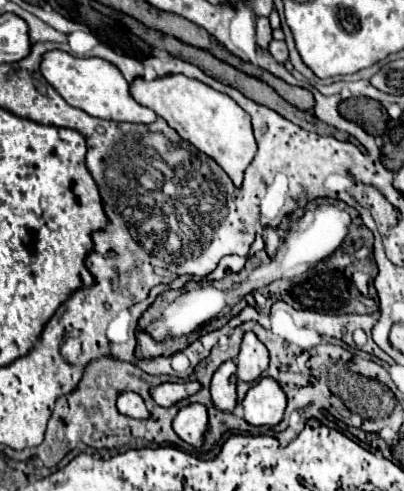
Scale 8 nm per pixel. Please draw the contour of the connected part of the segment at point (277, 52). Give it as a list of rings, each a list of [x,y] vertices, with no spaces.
[[[272,41],[268,51],[272,53],[272,57],[278,61],[278,63],[286,63],[288,61],[288,47],[284,41]]]

